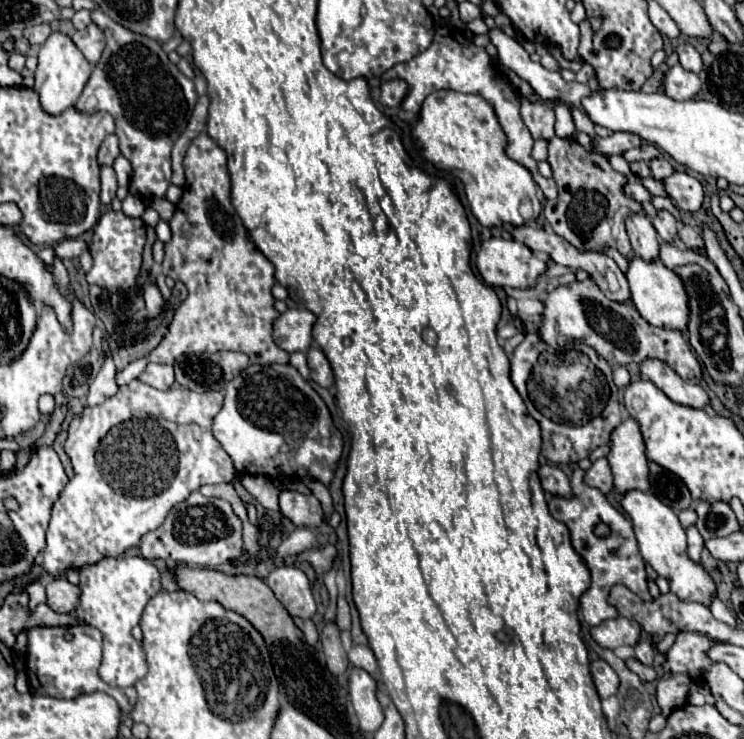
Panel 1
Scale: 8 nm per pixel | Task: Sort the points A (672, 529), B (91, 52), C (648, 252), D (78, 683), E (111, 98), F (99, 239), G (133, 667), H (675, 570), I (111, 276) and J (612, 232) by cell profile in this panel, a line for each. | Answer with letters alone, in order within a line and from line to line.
A H
B
C
D
E
F I
G
J

